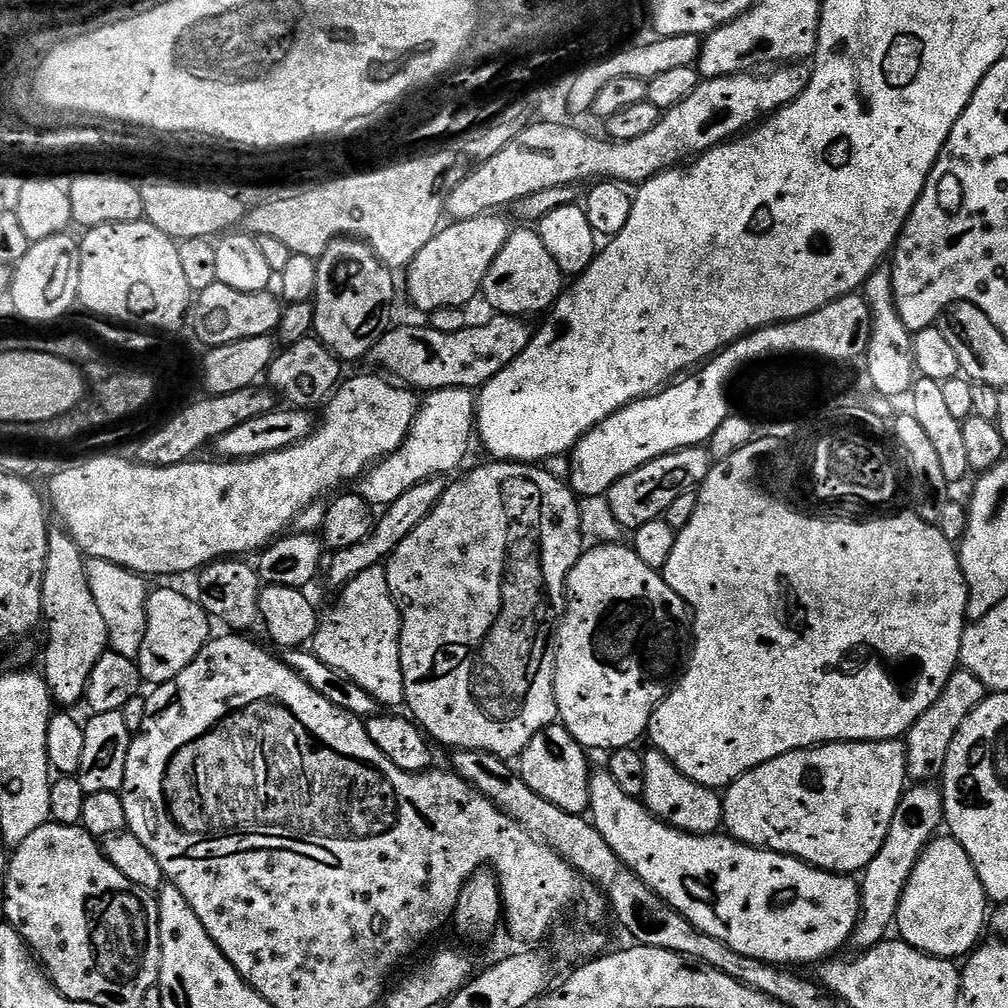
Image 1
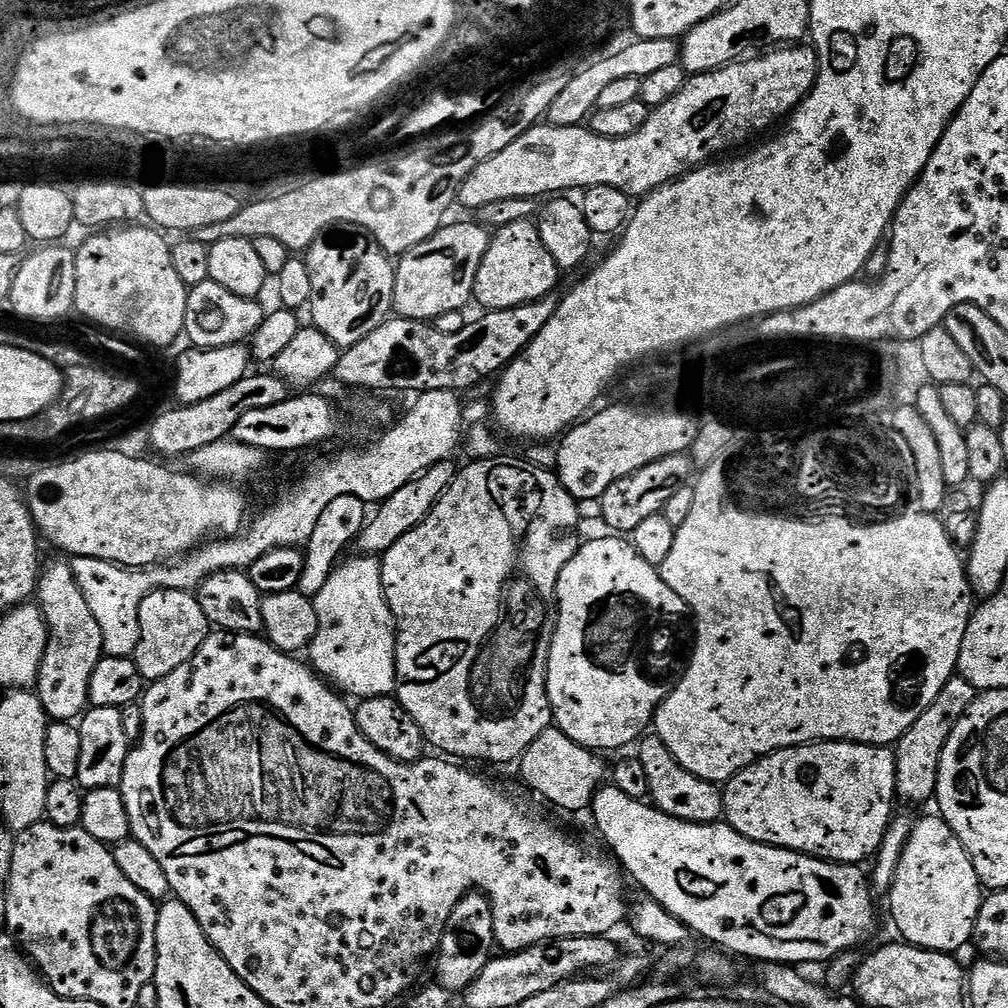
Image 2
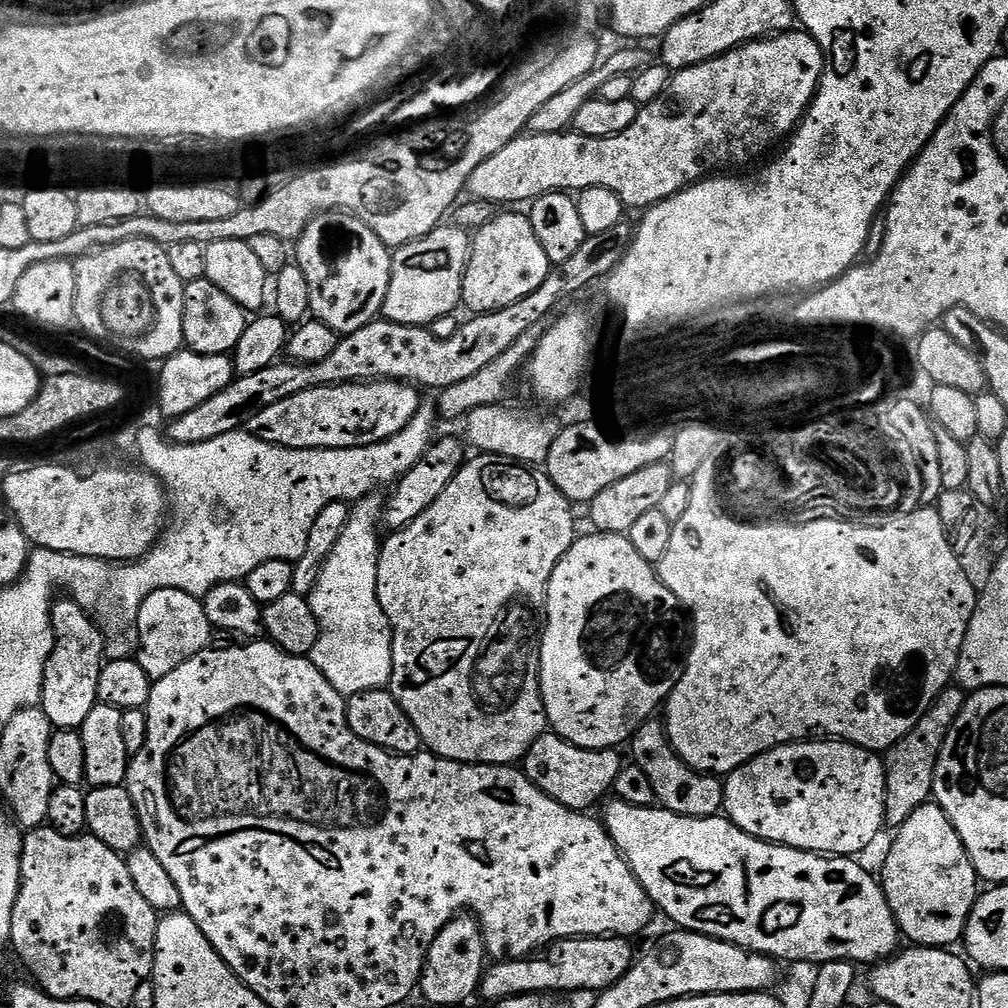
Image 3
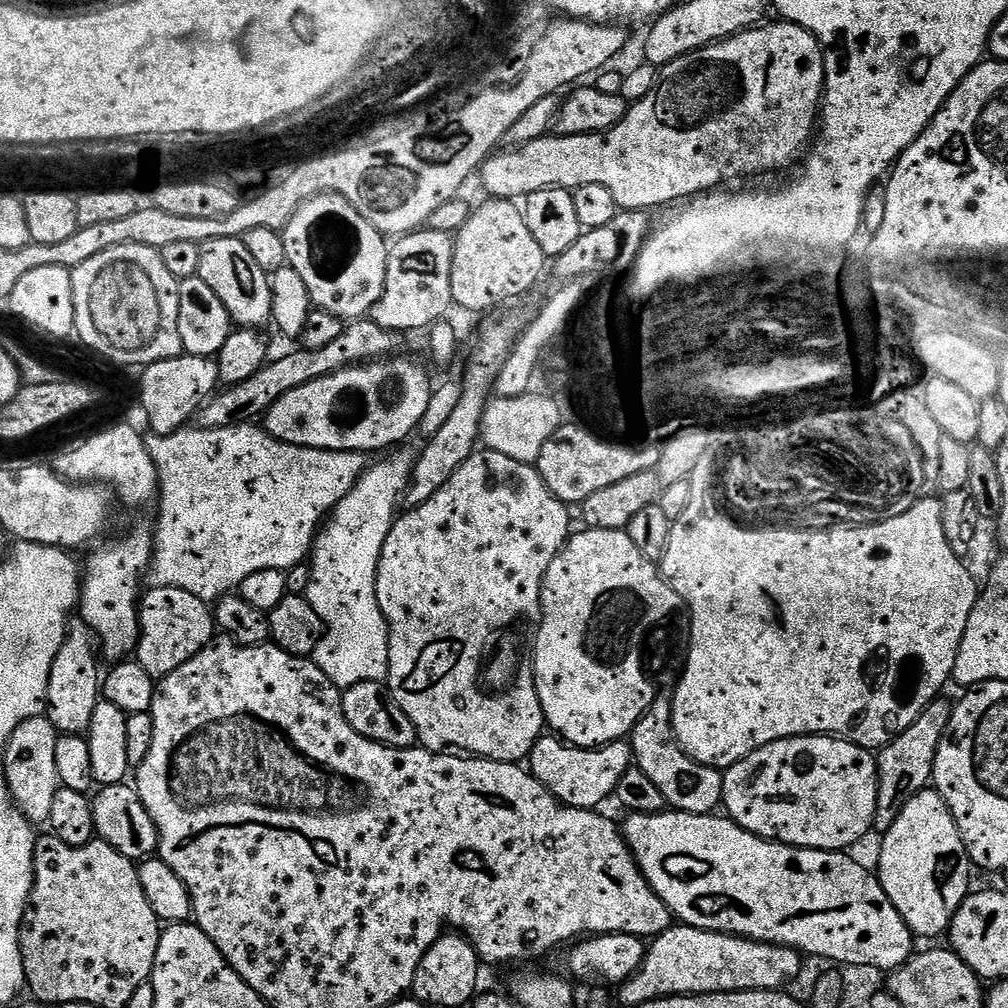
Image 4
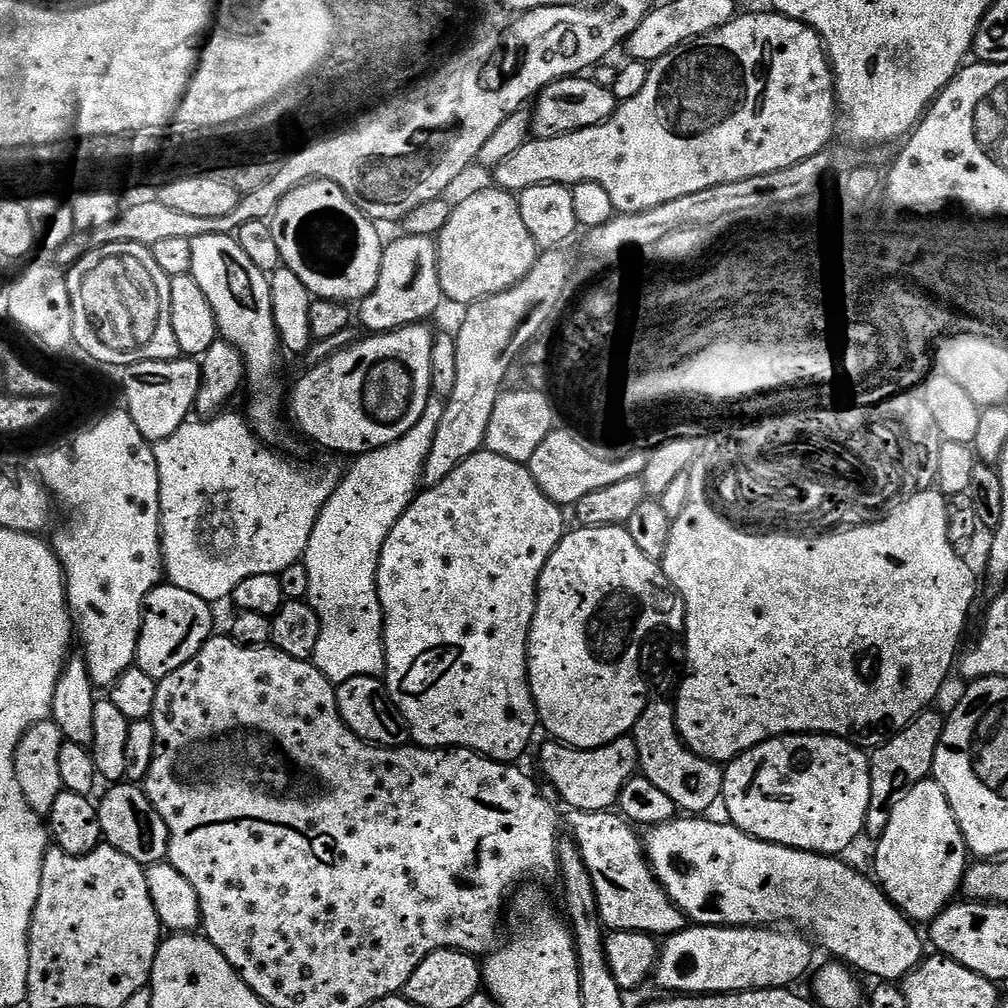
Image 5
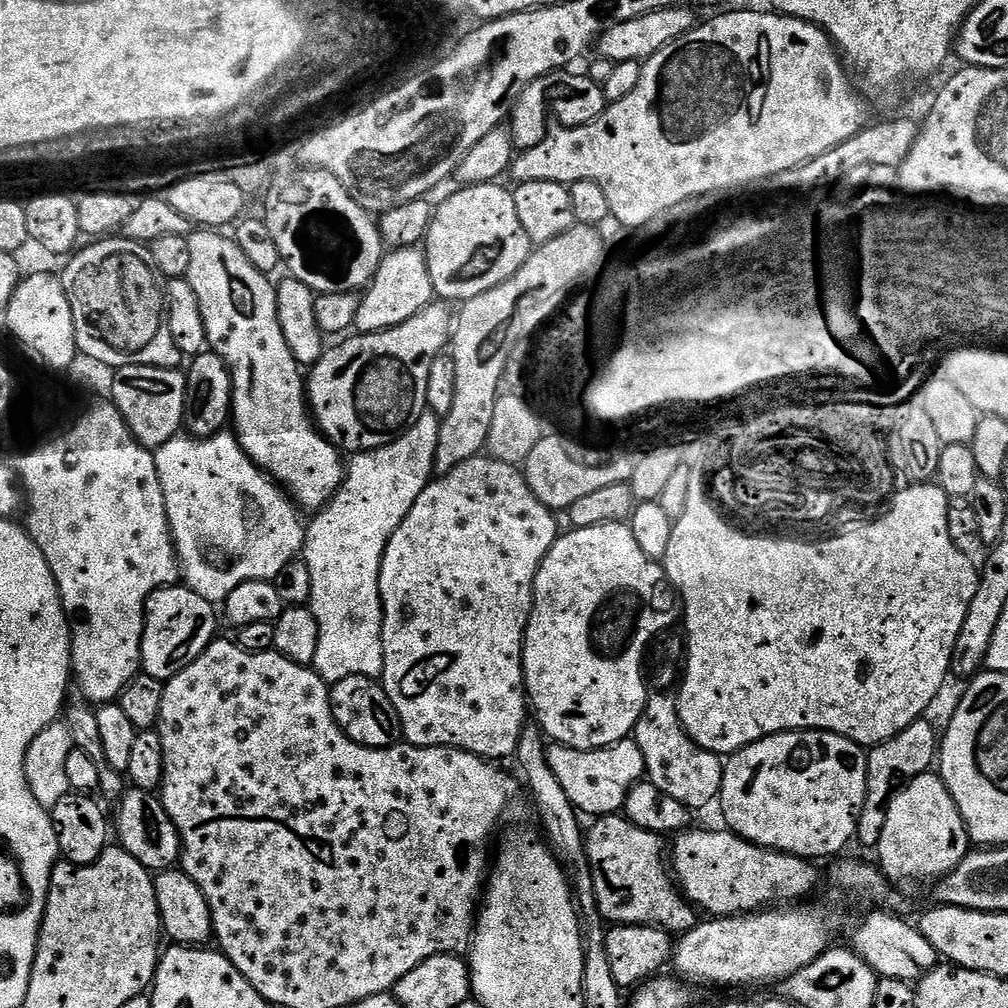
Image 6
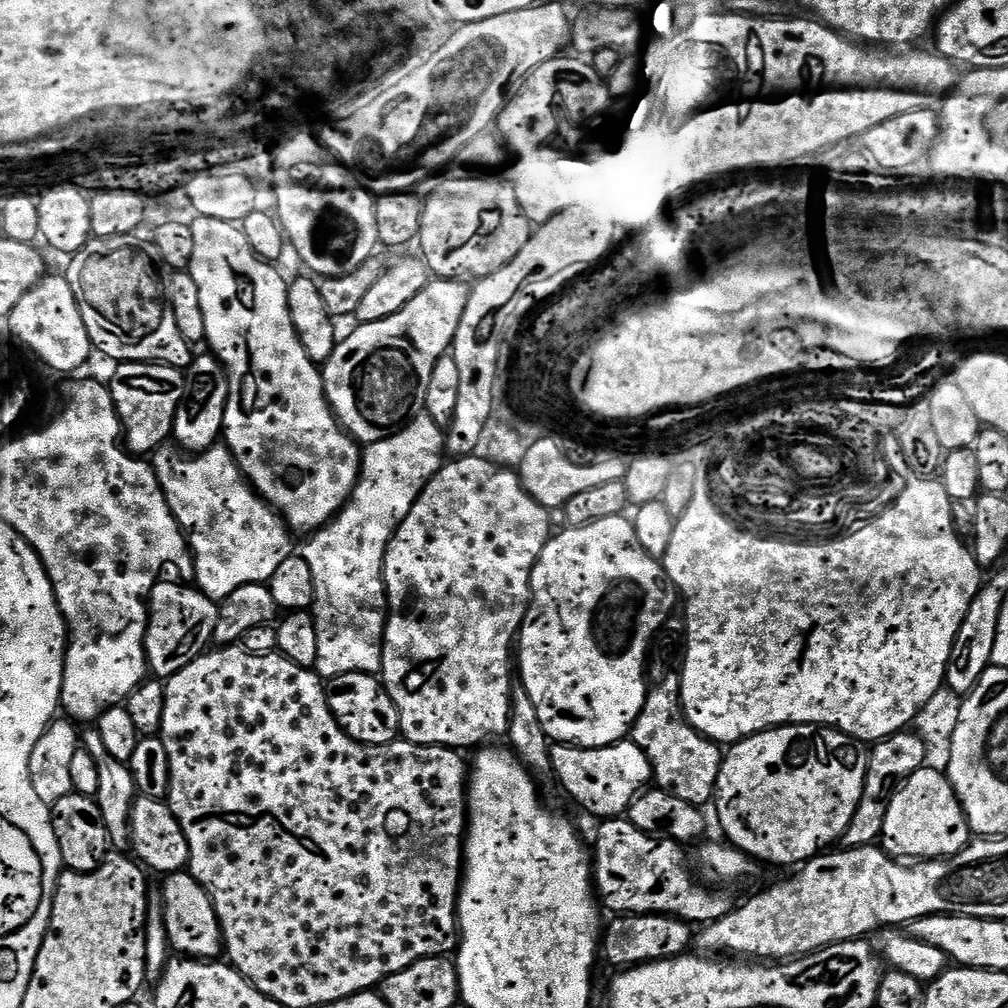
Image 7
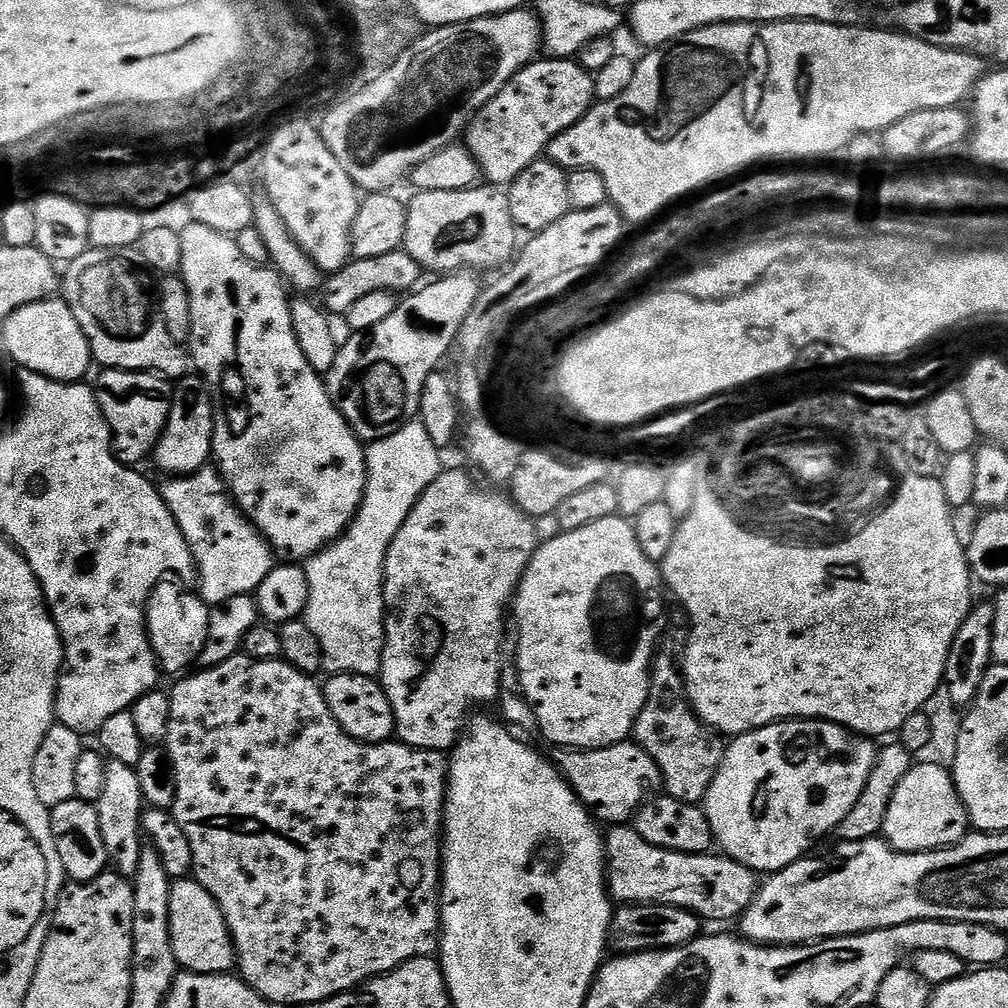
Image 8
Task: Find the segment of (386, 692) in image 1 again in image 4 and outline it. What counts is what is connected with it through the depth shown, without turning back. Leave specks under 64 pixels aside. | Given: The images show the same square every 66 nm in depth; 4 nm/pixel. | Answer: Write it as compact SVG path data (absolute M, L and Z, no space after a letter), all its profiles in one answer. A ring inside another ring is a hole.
M396 450L380 458L385 460L378 461L373 468L372 465L365 467L350 494L338 502L338 506L330 513L330 519L319 529L310 553L310 567L306 572L306 598L310 606L318 610L318 618L322 618L324 623L324 637L318 642L314 659L322 674L326 674L332 685L341 690L358 686L358 682L384 682L388 678L390 638L382 606L378 606L376 575L382 546L398 519L396 507L402 504L402 494L407 493L408 484L412 481L413 453L400 451L404 450Z

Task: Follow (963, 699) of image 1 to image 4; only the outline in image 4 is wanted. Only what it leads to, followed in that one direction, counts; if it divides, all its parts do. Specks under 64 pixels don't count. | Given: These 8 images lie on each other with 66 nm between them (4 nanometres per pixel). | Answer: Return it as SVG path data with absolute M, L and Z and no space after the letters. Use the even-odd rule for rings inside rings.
M944 698L933 700L926 710L905 732L898 734L883 748L879 749L876 761L876 777L878 778L878 806L876 807L877 833L883 834L894 826L898 814L902 814L902 806L914 798L914 794L925 791L932 784L932 771L938 754L938 746L950 726L953 705L947 704Z

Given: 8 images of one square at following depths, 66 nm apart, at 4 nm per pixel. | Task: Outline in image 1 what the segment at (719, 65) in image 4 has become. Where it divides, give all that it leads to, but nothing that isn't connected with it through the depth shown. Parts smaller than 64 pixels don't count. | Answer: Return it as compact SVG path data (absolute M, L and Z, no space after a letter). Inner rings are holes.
M780 66L769 76L756 76L760 74L741 74L739 76L719 76L717 80L704 80L678 106L667 109L661 115L658 126L642 134L642 138L634 138L630 142L621 144L611 139L595 140L576 128L567 128L567 123L542 124L539 122L529 123L527 128L518 134L498 154L494 154L485 160L484 163L476 165L467 176L450 190L446 205L446 216L449 221L469 220L478 218L493 210L500 210L500 207L510 206L518 198L526 198L526 194L538 194L538 190L550 190L551 187L562 187L564 185L579 185L579 180L591 181L593 178L607 178L617 182L623 182L628 186L639 186L651 176L657 176L668 168L675 168L681 162L695 157L697 154L709 152L718 144L723 144L751 129L757 122L784 108L790 102L794 102L802 94L802 90L808 85L809 73L804 72L800 66Z

